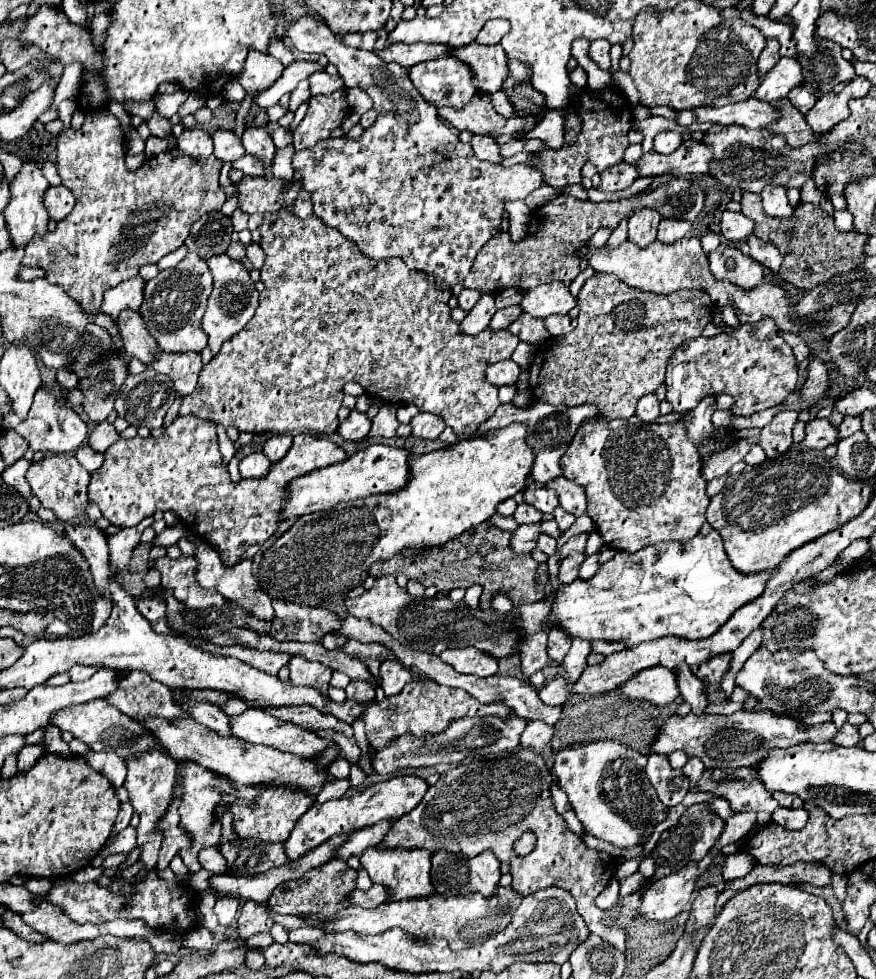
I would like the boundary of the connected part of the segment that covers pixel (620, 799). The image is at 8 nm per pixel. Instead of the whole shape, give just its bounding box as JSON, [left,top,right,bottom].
[552,739,664,849]

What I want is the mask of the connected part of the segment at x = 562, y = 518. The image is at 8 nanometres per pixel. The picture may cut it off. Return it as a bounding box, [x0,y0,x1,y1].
[554,507,576,531]

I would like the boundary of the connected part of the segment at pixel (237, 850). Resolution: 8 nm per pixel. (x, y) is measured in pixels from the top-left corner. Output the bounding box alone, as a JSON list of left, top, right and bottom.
[220,825,288,875]

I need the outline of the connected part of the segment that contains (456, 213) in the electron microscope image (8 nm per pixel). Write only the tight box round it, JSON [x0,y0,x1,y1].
[286,15,544,289]

